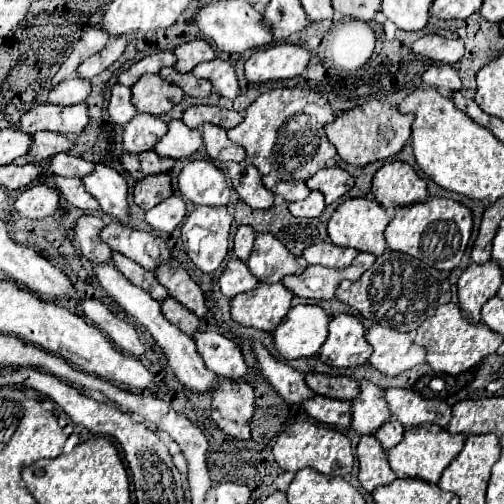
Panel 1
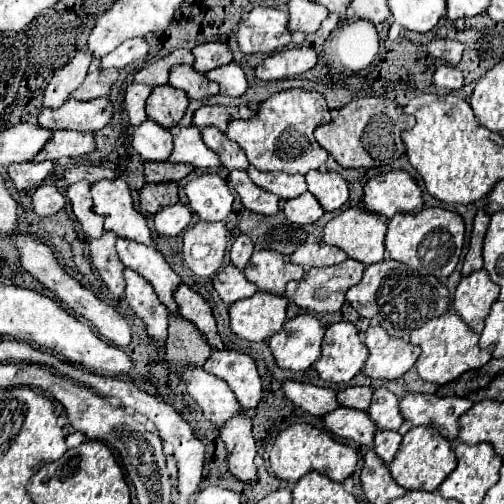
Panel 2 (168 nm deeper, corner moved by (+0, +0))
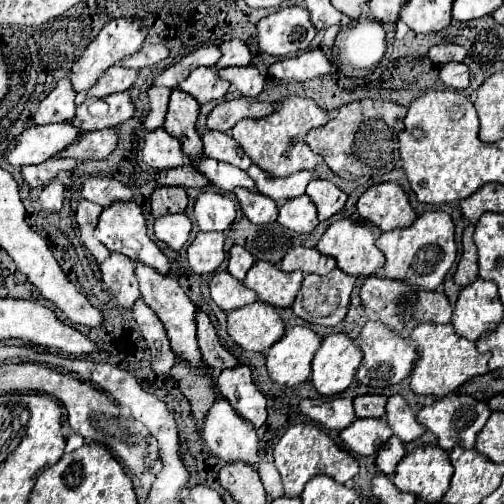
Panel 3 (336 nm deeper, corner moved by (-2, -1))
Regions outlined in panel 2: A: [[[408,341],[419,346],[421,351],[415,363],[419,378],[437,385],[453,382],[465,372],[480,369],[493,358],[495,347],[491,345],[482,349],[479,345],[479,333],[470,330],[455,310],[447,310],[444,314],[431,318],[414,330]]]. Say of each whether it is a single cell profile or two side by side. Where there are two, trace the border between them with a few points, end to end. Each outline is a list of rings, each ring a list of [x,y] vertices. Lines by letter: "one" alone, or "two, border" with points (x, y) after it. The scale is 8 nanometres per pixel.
A: one

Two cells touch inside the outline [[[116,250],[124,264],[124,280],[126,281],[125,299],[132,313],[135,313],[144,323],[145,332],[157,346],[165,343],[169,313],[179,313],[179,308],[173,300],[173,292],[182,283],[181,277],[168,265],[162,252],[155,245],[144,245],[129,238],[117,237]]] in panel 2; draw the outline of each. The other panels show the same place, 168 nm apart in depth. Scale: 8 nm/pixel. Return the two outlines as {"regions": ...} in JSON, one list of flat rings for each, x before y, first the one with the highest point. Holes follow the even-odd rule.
{"regions":[[[117,237,115,247,124,267,134,270,140,277,144,277,145,281,150,282,169,313,179,313,179,308,173,300,173,292,182,280,168,265,158,247,121,237]],[[124,267,123,275,126,281,125,299,132,313,144,322,145,332,156,346,165,343,169,324,167,306,158,299,150,282,145,281,137,272]]]}

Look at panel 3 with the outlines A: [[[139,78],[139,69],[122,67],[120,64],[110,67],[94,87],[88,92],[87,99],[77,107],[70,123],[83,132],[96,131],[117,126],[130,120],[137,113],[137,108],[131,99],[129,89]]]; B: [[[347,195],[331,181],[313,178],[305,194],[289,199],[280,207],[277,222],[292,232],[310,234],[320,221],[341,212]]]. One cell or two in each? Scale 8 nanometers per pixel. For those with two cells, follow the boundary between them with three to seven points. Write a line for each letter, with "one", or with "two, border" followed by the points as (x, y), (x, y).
A: two, border (128, 91), (114, 92), (100, 97), (88, 97)
B: two, border (305, 193), (315, 207), (319, 221)

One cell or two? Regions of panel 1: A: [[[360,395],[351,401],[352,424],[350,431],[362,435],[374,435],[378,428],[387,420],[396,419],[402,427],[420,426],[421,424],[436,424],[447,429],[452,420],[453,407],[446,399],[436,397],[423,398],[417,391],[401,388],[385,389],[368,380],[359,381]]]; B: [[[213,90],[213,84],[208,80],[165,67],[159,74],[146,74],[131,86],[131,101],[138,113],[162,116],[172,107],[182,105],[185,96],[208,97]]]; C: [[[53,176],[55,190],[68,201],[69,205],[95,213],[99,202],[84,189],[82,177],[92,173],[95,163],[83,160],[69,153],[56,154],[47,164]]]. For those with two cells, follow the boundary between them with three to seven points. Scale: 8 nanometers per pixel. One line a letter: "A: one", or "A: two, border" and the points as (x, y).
A: two, border (385, 389), (384, 399), (389, 407), (391, 418)
B: two, border (158, 74), (177, 85), (185, 95)
C: two, border (53, 176), (76, 176), (81, 179)

